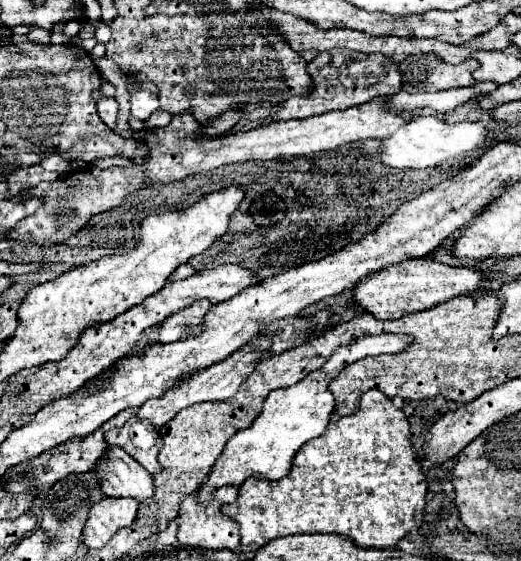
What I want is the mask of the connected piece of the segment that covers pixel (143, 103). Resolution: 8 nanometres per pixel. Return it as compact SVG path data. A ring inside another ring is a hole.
M137 89L131 93L131 115L139 121L147 121L149 115L159 109L159 99L155 93L147 89Z

